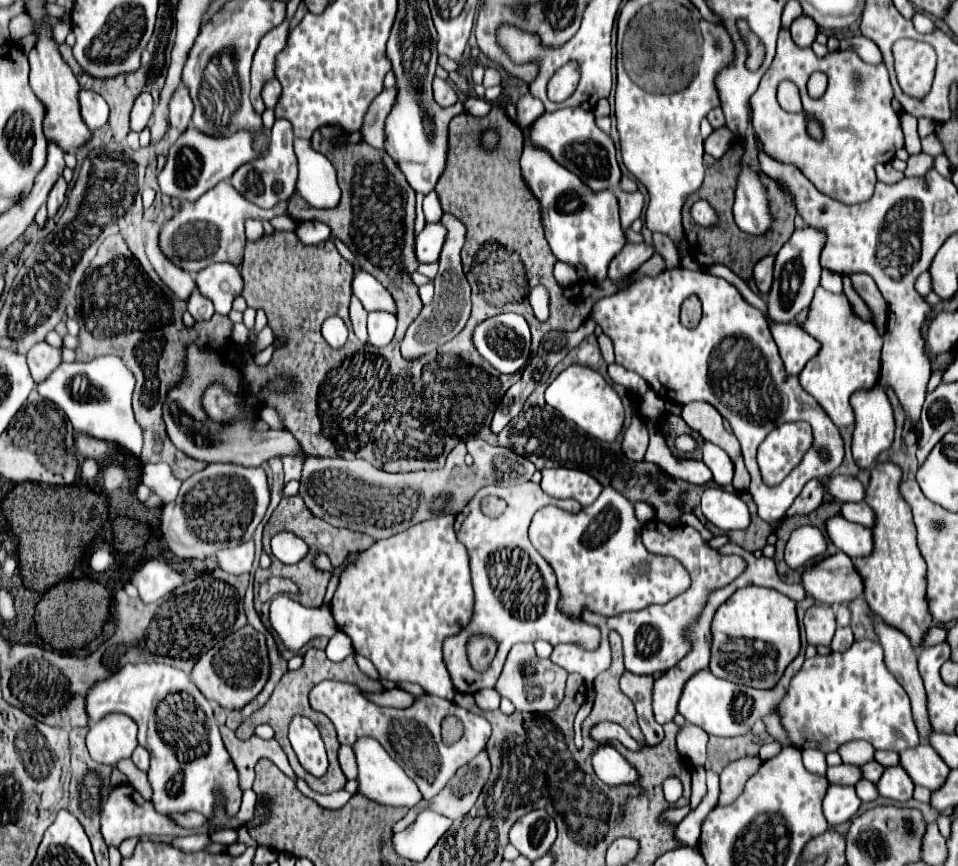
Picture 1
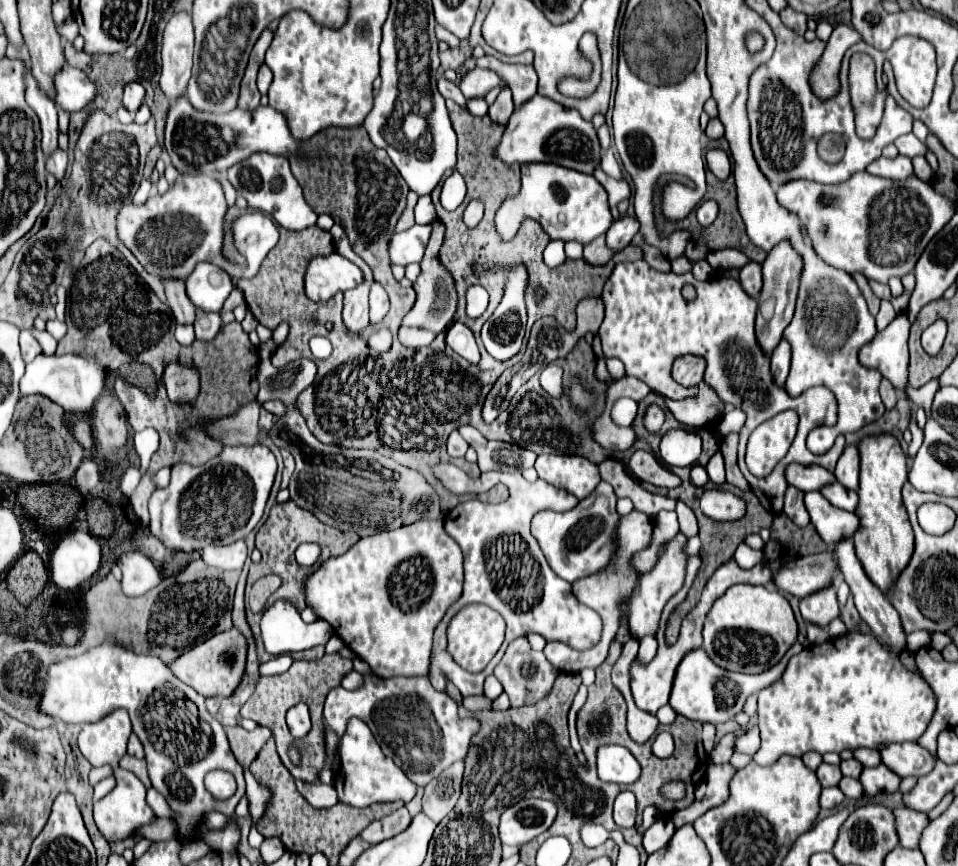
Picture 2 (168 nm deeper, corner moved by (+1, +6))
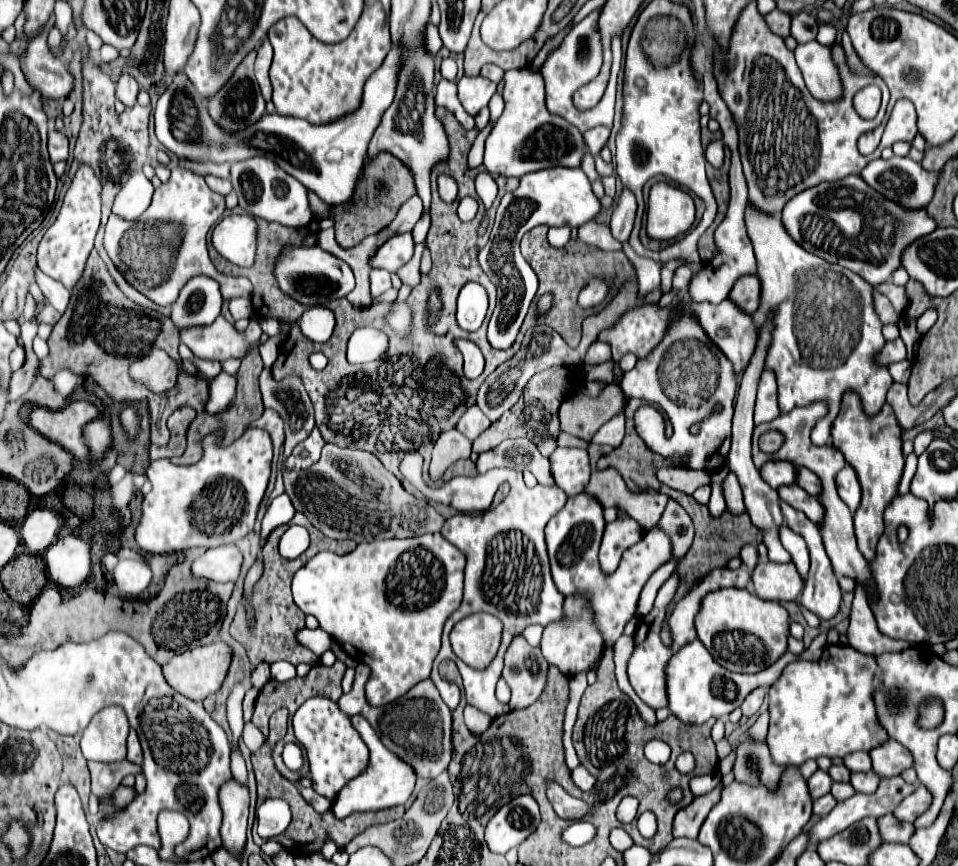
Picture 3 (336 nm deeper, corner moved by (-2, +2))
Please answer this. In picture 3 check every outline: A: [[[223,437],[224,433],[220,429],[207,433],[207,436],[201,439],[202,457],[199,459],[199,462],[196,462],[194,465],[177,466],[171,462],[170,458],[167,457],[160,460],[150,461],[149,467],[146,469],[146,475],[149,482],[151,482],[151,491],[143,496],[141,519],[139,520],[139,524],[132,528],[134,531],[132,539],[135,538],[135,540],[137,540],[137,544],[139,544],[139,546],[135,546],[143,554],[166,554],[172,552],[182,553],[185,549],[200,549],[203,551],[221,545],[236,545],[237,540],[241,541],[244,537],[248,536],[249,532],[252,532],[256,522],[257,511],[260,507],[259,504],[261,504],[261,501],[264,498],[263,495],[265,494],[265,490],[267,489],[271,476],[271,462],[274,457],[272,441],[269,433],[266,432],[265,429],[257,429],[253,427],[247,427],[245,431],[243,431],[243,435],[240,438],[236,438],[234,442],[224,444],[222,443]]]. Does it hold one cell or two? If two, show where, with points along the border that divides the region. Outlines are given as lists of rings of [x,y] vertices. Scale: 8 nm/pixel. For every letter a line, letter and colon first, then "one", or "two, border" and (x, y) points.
A: one

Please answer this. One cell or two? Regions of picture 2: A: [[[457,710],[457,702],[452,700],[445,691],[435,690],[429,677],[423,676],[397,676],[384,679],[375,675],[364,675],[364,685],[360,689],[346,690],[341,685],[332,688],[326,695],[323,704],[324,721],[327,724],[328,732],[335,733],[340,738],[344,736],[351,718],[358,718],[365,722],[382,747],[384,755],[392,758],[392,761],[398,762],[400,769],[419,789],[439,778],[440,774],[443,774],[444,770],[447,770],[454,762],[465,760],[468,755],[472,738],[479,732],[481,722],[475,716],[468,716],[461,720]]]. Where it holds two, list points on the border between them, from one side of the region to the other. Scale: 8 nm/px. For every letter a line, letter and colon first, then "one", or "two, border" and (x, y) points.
A: one

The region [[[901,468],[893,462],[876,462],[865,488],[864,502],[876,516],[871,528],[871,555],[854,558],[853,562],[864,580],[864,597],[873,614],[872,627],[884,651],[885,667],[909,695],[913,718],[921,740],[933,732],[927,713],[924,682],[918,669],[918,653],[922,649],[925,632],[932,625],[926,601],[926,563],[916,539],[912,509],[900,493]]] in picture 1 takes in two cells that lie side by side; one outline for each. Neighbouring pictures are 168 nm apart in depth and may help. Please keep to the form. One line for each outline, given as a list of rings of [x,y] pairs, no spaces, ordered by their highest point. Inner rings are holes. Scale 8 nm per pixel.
[[[890,461],[873,465],[864,497],[876,516],[871,528],[873,551],[853,562],[864,580],[864,597],[873,616],[904,632],[914,648],[921,650],[925,632],[932,625],[926,601],[926,563],[918,547],[912,509],[900,493],[901,471],[898,464]]]
[[[873,616],[872,627],[875,629],[878,642],[880,642],[882,651],[884,651],[885,667],[895,676],[897,682],[901,684],[901,687],[903,687],[905,692],[909,695],[913,718],[917,725],[920,739],[927,740],[929,734],[933,732],[933,728],[931,728],[931,724],[929,723],[924,682],[918,669],[919,650],[914,648],[914,644],[911,643],[911,639],[908,638],[908,635],[905,635],[904,632],[901,632],[901,630],[894,626],[889,626],[889,624],[883,622],[879,617]]]

